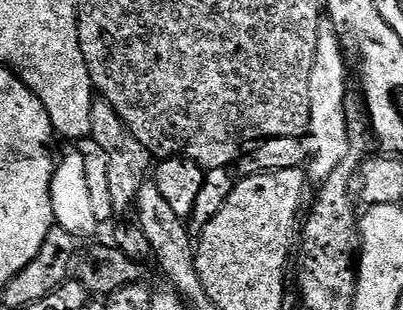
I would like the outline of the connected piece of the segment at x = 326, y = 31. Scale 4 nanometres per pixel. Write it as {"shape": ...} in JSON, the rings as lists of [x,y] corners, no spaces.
{"shape":[[[322,20],[319,39],[315,43],[315,63],[311,63],[311,119],[307,134],[307,177],[310,182],[326,181],[335,167],[350,156],[349,148],[349,69],[345,66],[345,53],[341,50],[342,34],[332,21]]]}

